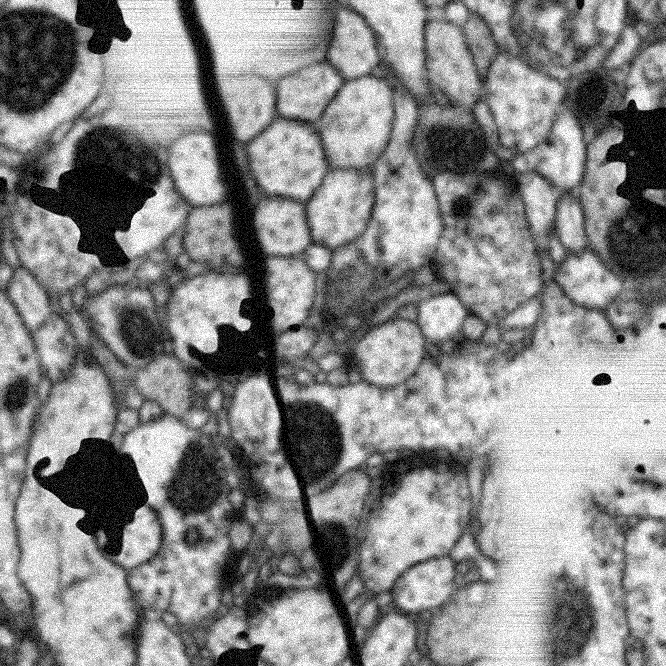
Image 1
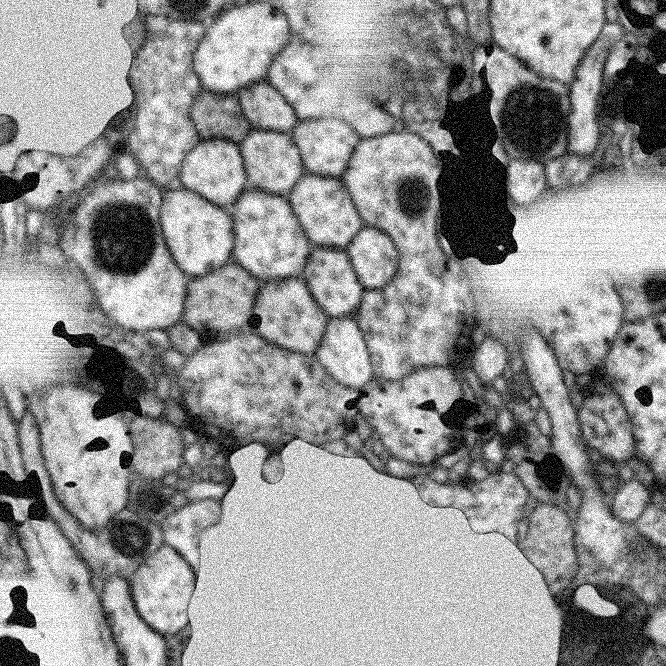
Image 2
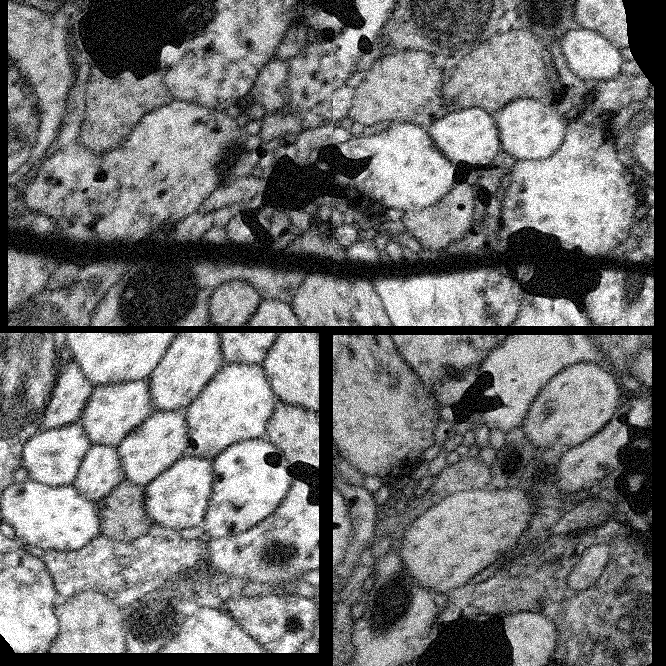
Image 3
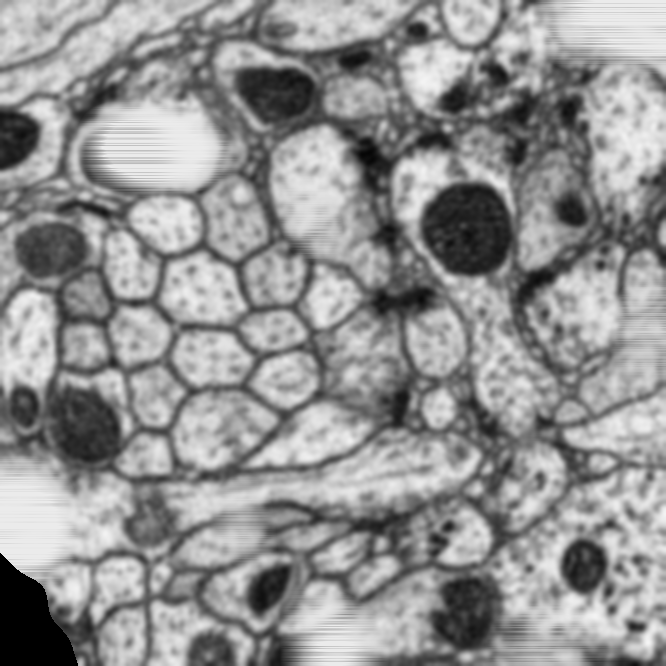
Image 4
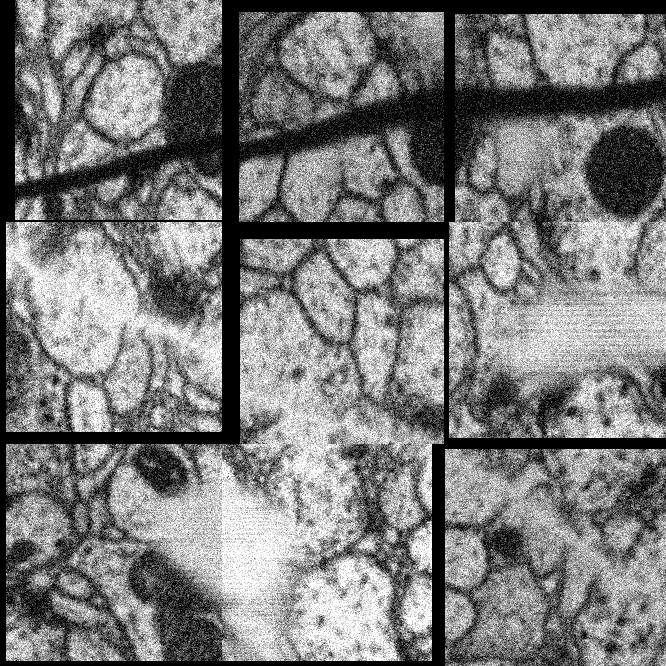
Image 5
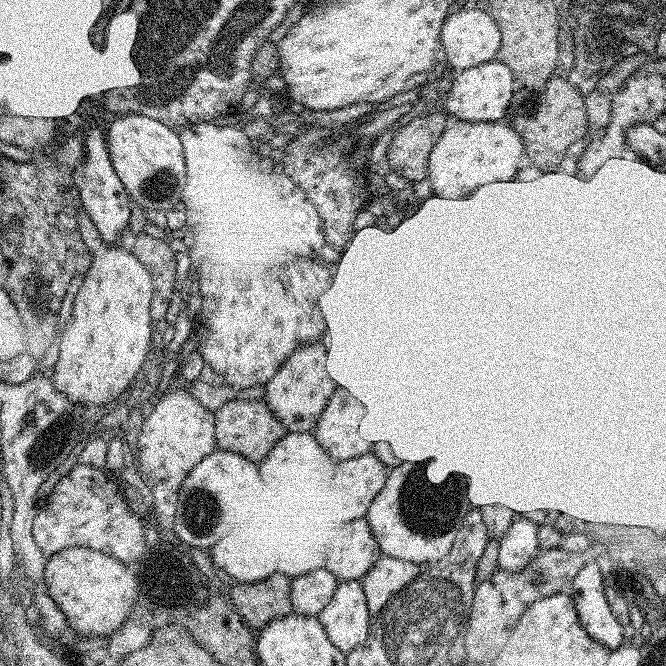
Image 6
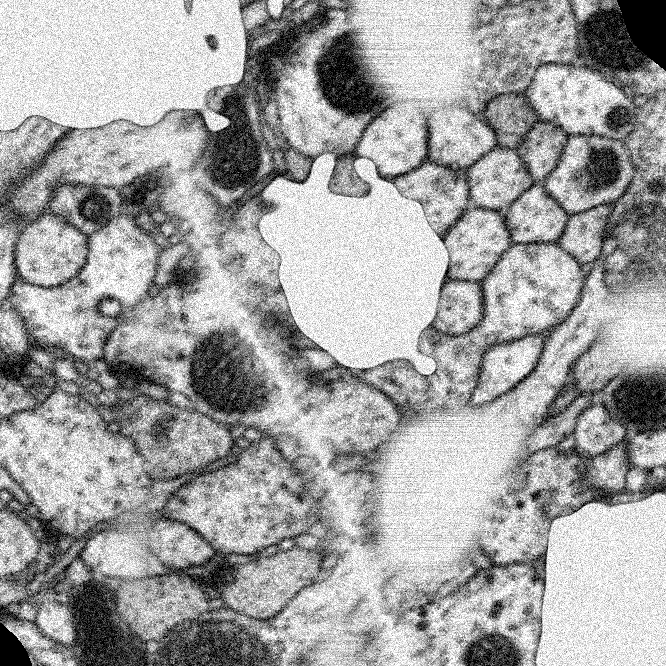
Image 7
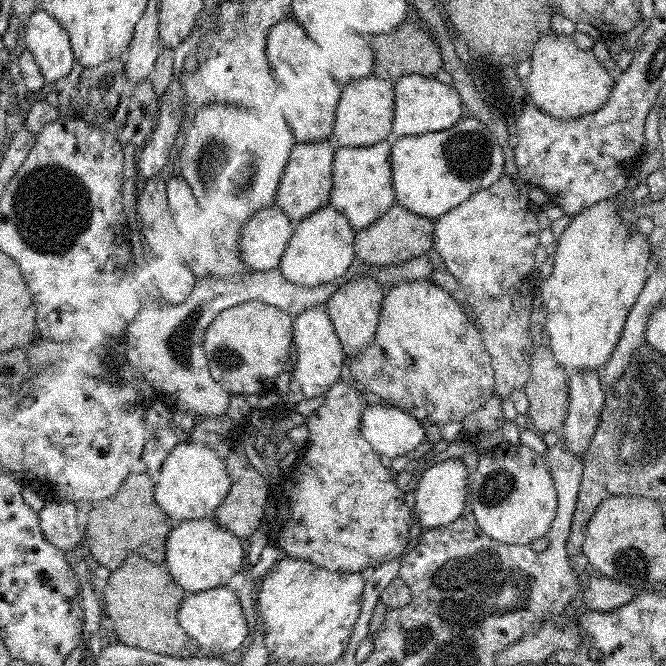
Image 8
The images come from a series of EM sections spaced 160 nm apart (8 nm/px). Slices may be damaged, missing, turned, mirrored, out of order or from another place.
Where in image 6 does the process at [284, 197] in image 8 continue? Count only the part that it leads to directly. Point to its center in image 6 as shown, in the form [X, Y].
[357, 481]

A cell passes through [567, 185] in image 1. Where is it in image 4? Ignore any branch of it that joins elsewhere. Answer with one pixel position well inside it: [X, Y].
[322, 602]

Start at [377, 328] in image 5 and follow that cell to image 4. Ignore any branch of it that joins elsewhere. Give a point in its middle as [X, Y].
[333, 295]

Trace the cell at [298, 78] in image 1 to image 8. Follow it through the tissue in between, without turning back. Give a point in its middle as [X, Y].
[306, 94]

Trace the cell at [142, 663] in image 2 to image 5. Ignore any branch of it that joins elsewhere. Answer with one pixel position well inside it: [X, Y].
[90, 423]

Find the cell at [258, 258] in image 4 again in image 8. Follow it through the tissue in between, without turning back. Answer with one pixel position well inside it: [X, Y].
[354, 310]

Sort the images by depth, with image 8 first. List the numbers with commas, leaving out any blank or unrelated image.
8, 5, 6, 3, 2, 7, 4, 1

